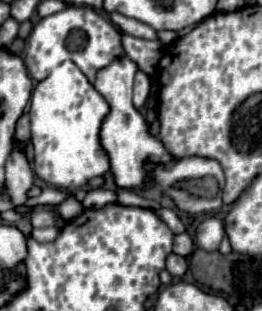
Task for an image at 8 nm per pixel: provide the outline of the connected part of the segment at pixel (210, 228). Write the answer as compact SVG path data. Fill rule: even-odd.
M209 217L197 227L195 241L197 241L197 247L201 247L205 251L217 251L223 235L225 235L223 221L217 217Z

